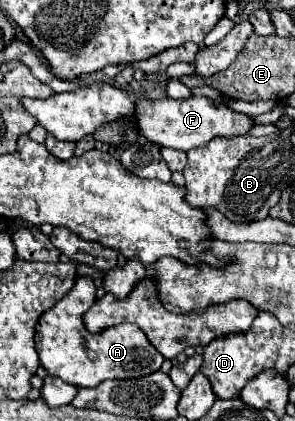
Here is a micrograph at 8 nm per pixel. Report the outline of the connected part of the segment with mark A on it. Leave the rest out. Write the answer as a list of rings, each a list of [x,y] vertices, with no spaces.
[[[76,277],[74,289],[58,301],[46,315],[40,317],[36,327],[36,351],[42,367],[62,381],[76,387],[96,387],[106,379],[134,379],[158,371],[164,357],[150,345],[148,337],[138,325],[122,323],[108,331],[90,333],[84,327],[84,313],[97,301],[96,285],[90,277]]]

